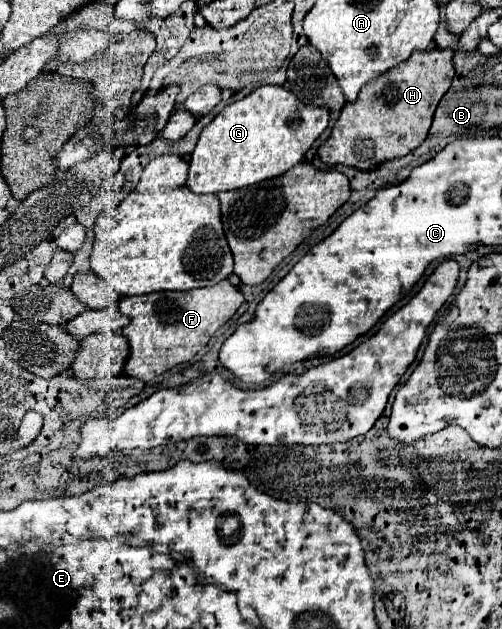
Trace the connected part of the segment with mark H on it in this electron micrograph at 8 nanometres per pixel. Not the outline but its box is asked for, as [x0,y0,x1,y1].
[319,50,453,170]

